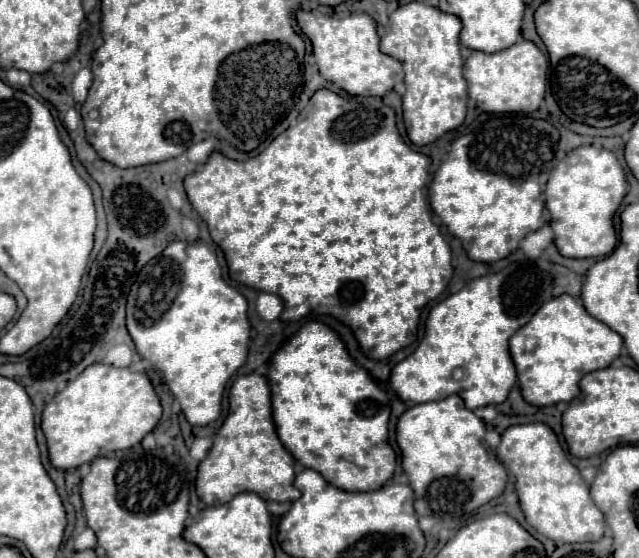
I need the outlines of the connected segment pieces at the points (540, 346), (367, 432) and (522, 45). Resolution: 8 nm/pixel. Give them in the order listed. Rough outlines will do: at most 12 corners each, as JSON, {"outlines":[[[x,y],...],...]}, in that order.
{"outlines":[[[569,294],[509,340],[533,406],[571,402],[623,338]],[[307,322],[267,372],[277,436],[341,490],[395,470],[389,396]],[[533,42],[463,66],[469,98],[493,114],[531,114],[549,62]]]}

